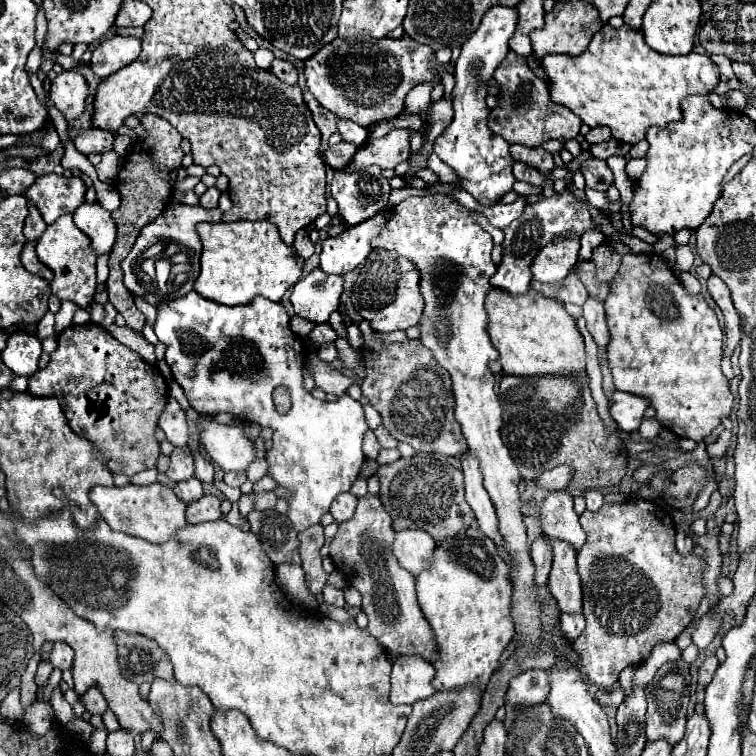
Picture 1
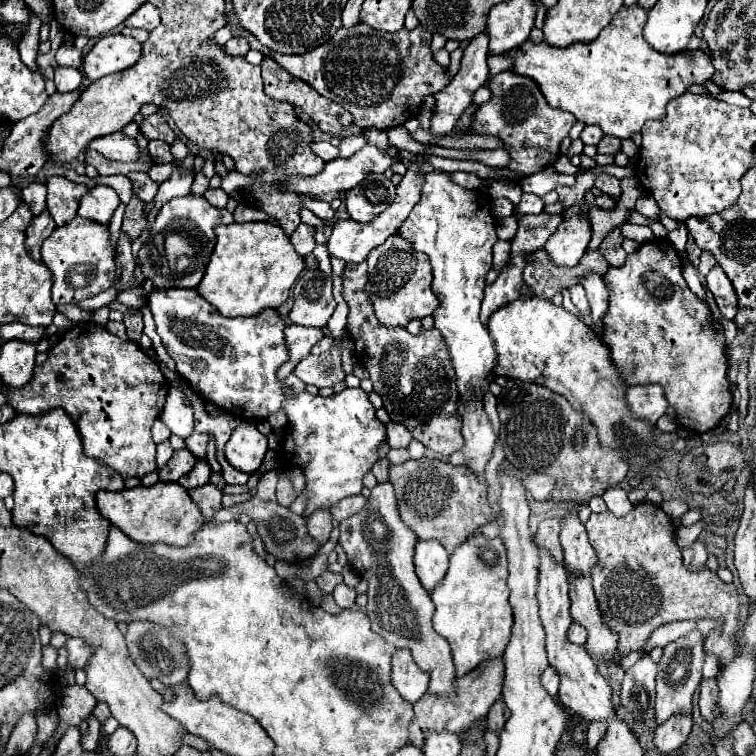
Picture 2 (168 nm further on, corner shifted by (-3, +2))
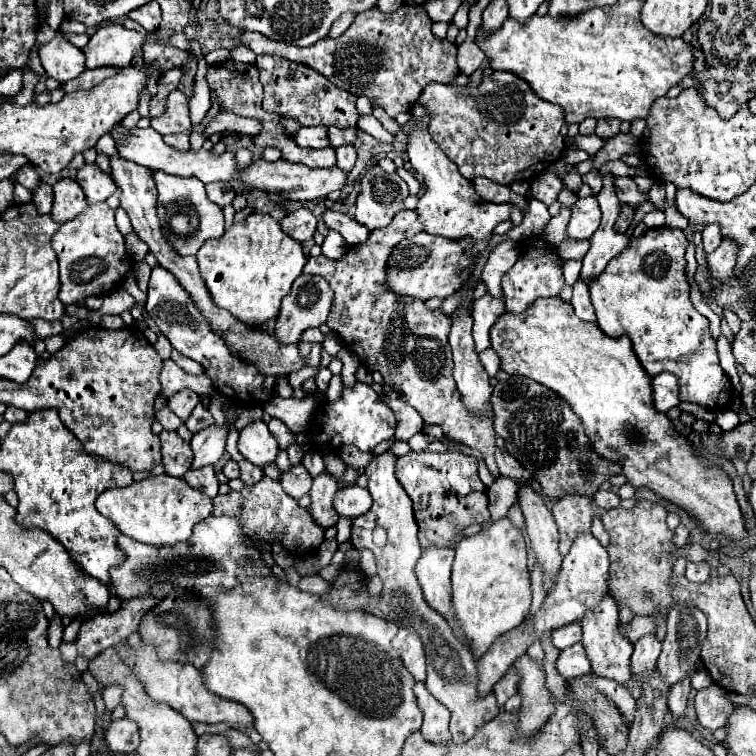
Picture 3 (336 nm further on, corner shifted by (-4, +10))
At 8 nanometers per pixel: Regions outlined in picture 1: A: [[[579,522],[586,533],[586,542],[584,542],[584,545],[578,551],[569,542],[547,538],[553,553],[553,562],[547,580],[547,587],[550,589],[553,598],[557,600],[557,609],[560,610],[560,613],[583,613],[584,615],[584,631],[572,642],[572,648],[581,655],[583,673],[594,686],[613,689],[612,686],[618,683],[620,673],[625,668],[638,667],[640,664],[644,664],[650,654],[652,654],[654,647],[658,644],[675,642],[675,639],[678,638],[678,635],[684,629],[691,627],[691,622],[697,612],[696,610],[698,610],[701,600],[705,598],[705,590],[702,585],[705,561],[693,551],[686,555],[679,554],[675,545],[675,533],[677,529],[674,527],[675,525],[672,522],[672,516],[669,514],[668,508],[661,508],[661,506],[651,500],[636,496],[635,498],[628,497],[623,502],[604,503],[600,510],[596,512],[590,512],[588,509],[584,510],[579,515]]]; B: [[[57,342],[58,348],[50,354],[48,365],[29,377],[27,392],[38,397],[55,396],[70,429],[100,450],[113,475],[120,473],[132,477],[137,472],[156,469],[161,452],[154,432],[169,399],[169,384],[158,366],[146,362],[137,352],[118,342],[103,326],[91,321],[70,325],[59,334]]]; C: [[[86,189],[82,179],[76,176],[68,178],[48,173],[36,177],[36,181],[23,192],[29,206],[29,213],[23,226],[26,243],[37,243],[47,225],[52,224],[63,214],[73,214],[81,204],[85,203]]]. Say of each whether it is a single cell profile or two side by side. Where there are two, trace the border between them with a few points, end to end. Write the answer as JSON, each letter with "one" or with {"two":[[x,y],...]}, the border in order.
{"A":{"two":[[577,551],[575,553],[575,560],[581,587],[583,612]]},"B":"one","C":{"two":[[27,201],[37,209],[46,225]]}}

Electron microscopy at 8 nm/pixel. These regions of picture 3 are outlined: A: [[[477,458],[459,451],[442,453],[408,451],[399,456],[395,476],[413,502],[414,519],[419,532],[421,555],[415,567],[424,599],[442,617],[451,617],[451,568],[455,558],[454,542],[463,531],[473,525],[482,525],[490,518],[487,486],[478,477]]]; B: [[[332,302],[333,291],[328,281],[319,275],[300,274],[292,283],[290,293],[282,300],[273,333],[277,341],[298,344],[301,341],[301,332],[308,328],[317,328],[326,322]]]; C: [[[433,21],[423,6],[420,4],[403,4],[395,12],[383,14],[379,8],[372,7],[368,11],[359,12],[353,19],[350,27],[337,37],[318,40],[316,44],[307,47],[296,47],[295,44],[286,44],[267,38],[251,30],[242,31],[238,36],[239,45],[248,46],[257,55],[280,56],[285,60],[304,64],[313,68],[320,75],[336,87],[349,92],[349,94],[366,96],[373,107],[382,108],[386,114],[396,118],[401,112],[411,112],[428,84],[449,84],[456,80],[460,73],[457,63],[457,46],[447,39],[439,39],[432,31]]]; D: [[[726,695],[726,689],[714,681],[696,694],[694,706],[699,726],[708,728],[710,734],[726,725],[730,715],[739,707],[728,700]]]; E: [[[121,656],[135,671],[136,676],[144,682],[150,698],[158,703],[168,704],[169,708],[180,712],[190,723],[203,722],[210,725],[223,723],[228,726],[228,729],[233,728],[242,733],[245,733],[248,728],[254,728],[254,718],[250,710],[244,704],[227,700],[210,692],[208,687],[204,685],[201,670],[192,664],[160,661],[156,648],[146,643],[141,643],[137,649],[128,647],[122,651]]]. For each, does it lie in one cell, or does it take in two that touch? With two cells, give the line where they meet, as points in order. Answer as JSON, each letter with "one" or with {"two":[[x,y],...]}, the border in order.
{"A":{"two":[[423,548],[432,544],[452,548]]},"B":"one","C":"one","D":"one","E":"one"}

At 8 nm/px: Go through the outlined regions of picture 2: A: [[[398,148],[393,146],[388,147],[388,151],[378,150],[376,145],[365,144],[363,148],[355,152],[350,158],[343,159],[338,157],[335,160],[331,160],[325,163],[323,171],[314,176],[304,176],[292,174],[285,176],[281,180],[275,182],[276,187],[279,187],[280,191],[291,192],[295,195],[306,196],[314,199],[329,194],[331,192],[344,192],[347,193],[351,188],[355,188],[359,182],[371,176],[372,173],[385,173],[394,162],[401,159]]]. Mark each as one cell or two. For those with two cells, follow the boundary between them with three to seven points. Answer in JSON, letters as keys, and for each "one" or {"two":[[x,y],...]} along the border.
{"A":"one"}

